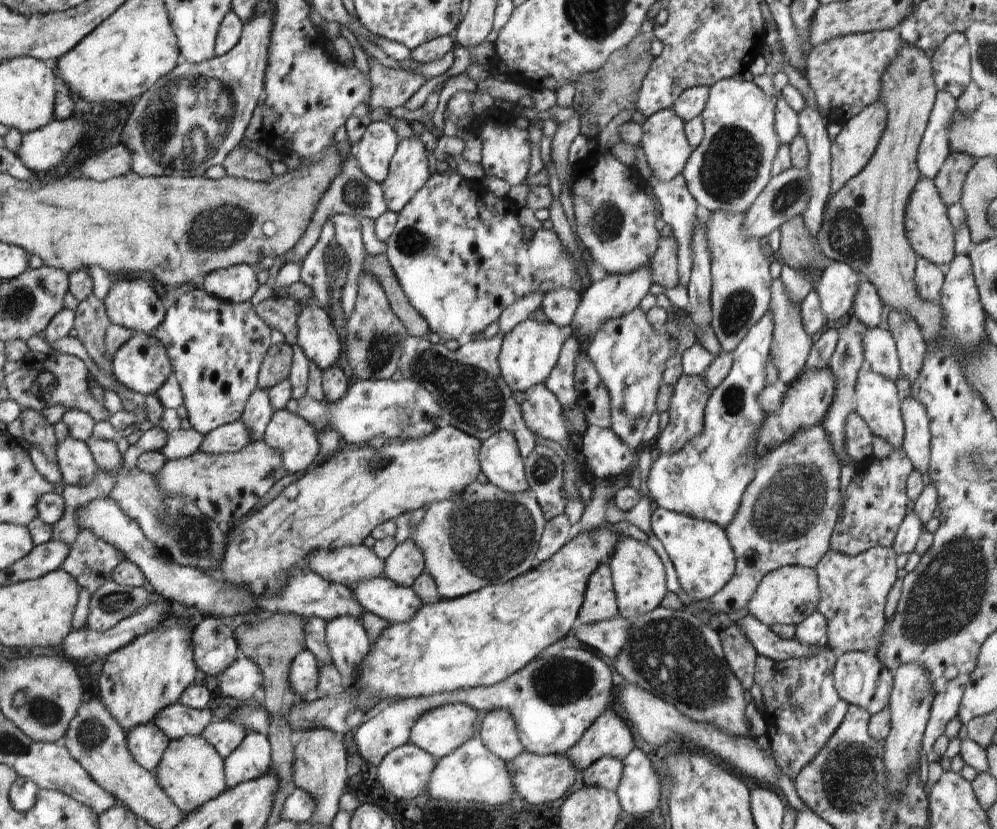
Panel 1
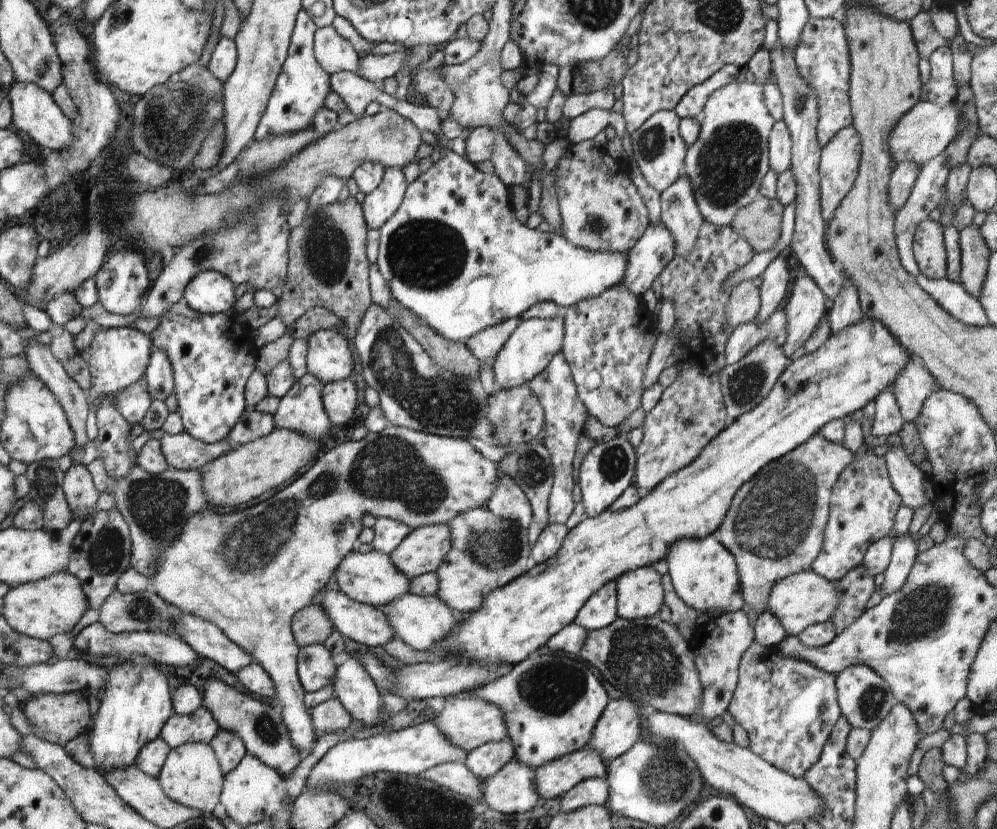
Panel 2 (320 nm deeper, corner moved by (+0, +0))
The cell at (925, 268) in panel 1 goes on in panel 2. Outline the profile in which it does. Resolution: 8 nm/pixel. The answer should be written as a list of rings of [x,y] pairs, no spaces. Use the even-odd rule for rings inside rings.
[[[943,153],[922,165],[922,170],[920,170],[918,178],[916,178],[916,184],[914,184],[912,188],[910,197],[906,200],[906,204],[896,213],[894,231],[896,234],[896,245],[900,256],[900,263],[906,272],[912,274],[914,277],[921,275],[920,268],[918,268],[916,258],[913,254],[914,234],[918,226],[924,220],[929,219],[930,212],[938,208],[942,196],[945,195],[945,186],[950,170],[950,164],[948,164],[948,160],[946,160],[946,156],[944,156]]]

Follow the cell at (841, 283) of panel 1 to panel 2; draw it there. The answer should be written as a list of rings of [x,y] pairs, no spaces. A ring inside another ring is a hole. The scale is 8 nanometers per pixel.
[[[808,274],[800,276],[794,282],[792,294],[784,306],[788,320],[786,326],[788,334],[782,350],[786,358],[791,360],[794,352],[808,342],[818,328],[818,324],[826,318],[825,299],[826,294]]]

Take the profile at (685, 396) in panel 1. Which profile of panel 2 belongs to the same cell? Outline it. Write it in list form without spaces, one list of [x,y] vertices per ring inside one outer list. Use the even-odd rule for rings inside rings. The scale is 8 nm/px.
[[[704,222],[694,248],[686,256],[675,255],[658,276],[660,299],[672,300],[676,308],[676,344],[674,344],[671,356],[674,356],[676,366],[678,366],[678,378],[664,389],[658,404],[646,413],[644,424],[641,427],[644,431],[644,438],[640,446],[635,448],[637,457],[635,485],[641,498],[648,496],[668,476],[676,474],[678,470],[694,462],[700,452],[728,426],[729,419],[721,392],[720,370],[725,366],[726,342],[732,332],[726,322],[726,304],[731,288],[724,286],[724,282],[736,268],[742,268],[744,264],[748,264],[755,254],[748,240],[736,234],[732,226],[720,227]]]

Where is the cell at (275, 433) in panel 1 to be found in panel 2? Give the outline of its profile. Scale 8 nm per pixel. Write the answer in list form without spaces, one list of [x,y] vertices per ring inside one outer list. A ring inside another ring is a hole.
[[[304,374],[280,399],[276,414],[276,428],[306,434],[322,440],[333,427],[323,404],[323,386],[312,374]]]

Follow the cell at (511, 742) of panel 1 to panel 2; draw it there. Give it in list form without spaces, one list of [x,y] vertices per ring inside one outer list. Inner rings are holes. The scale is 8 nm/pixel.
[[[510,740],[484,743],[468,752],[464,764],[482,783],[490,780],[510,759],[515,752]]]

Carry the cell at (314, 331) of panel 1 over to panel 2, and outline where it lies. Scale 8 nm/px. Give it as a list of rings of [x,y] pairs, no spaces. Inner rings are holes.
[[[325,329],[312,332],[307,342],[307,373],[320,382],[346,380],[352,372],[352,352],[348,340],[338,331]]]

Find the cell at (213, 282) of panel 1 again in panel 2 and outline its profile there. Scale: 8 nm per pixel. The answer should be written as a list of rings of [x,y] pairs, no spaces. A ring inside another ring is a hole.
[[[202,271],[187,286],[184,300],[201,314],[226,313],[234,304],[234,284],[217,271]]]

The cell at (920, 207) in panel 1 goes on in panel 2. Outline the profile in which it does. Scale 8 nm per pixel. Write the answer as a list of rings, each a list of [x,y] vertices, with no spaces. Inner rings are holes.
[[[927,219],[918,226],[914,234],[913,254],[921,275],[930,279],[946,279],[944,230],[939,222]]]

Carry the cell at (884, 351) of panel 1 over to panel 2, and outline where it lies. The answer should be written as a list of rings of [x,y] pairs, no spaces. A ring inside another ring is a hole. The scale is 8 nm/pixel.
[[[890,387],[882,390],[876,396],[876,416],[874,416],[874,423],[872,426],[872,435],[879,437],[880,435],[893,435],[900,431],[904,420],[896,398]]]

